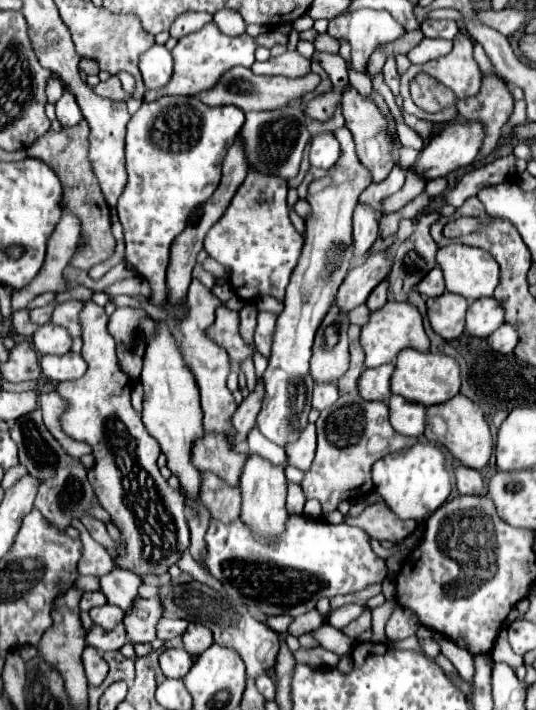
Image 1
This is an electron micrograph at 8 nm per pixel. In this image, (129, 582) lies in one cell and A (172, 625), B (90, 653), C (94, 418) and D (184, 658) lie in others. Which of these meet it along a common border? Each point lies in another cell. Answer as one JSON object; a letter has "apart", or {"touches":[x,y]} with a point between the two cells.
{"A":"apart","B":"apart","C":{"touches":[127,570]},"D":"apart"}

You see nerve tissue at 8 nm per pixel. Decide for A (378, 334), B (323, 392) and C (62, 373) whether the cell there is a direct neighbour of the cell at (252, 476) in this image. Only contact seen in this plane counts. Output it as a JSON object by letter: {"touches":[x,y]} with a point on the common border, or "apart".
{"A":"apart","B":"apart","C":"apart"}

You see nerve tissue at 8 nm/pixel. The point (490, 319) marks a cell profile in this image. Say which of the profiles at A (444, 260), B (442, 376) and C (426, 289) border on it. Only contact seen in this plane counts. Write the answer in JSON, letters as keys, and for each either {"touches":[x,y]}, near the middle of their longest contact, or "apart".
{"A":{"touches":[481,297]},"B":"apart","C":"apart"}

